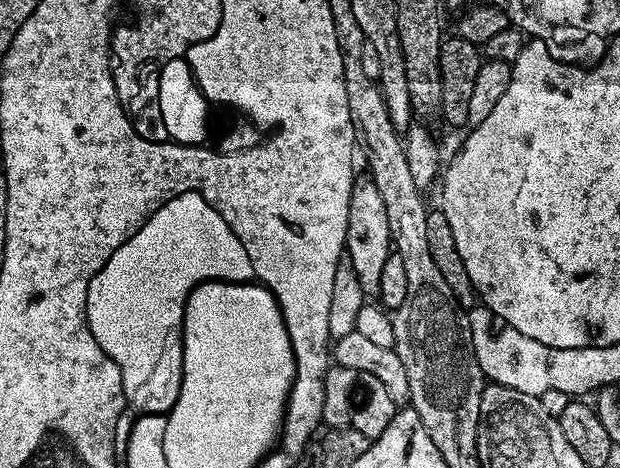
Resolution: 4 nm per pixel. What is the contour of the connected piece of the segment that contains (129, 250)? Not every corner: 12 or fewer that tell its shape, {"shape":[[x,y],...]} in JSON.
{"shape":[[180,190],[87,289],[87,326],[139,414],[185,377],[203,282],[250,283],[233,228]]}

